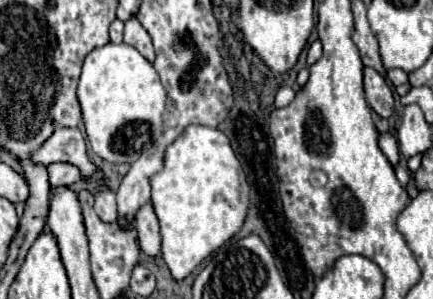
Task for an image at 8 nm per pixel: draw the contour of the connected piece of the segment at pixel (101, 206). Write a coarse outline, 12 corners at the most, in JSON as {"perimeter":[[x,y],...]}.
{"perimeter":[[95,187],[95,213],[101,221],[117,219],[115,193]]}

